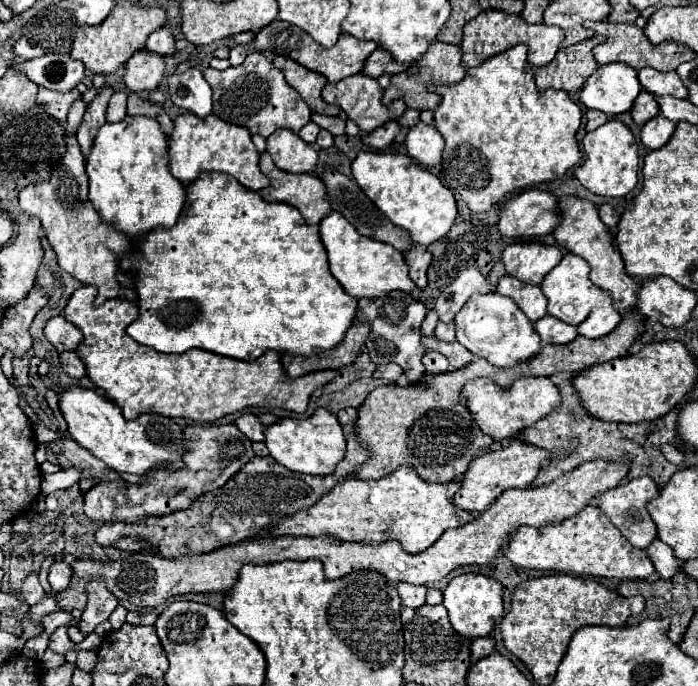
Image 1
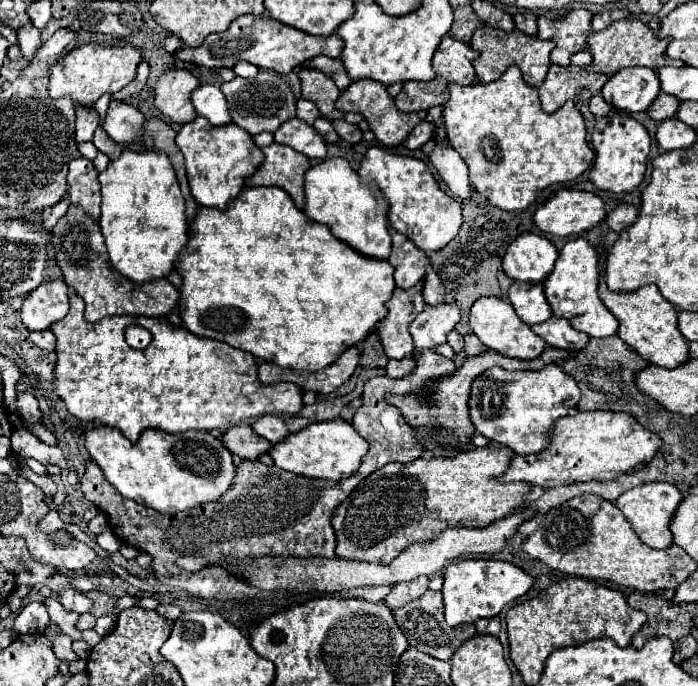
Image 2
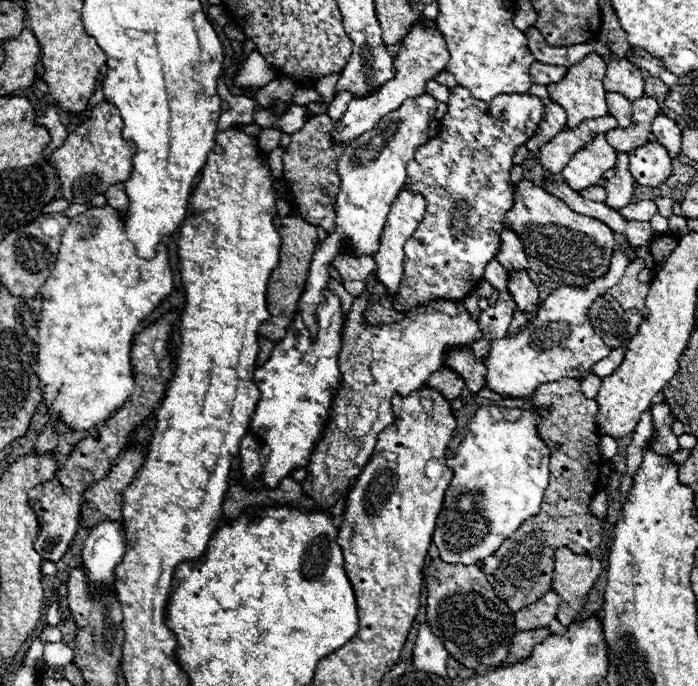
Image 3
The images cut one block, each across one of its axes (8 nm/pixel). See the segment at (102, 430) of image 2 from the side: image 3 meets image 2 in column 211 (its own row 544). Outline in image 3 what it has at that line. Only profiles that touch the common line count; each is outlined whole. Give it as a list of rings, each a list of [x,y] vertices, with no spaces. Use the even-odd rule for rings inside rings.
[[[482,406],[474,414],[468,426],[466,438],[460,442],[456,456],[446,464],[452,468],[454,478],[446,490],[444,506],[436,520],[434,546],[438,548],[438,558],[446,564],[476,564],[486,556],[492,556],[502,542],[530,516],[540,510],[544,490],[548,488],[550,474],[550,450],[538,436],[538,410],[522,408],[500,408]]]

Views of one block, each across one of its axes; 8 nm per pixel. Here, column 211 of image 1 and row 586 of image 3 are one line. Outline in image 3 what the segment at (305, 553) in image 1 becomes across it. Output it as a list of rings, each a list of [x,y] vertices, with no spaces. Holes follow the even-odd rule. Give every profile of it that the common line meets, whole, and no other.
[[[560,546],[554,552],[554,580],[552,590],[562,598],[558,620],[562,626],[570,626],[582,612],[586,596],[602,572],[602,564],[596,558],[574,554],[568,546]]]

